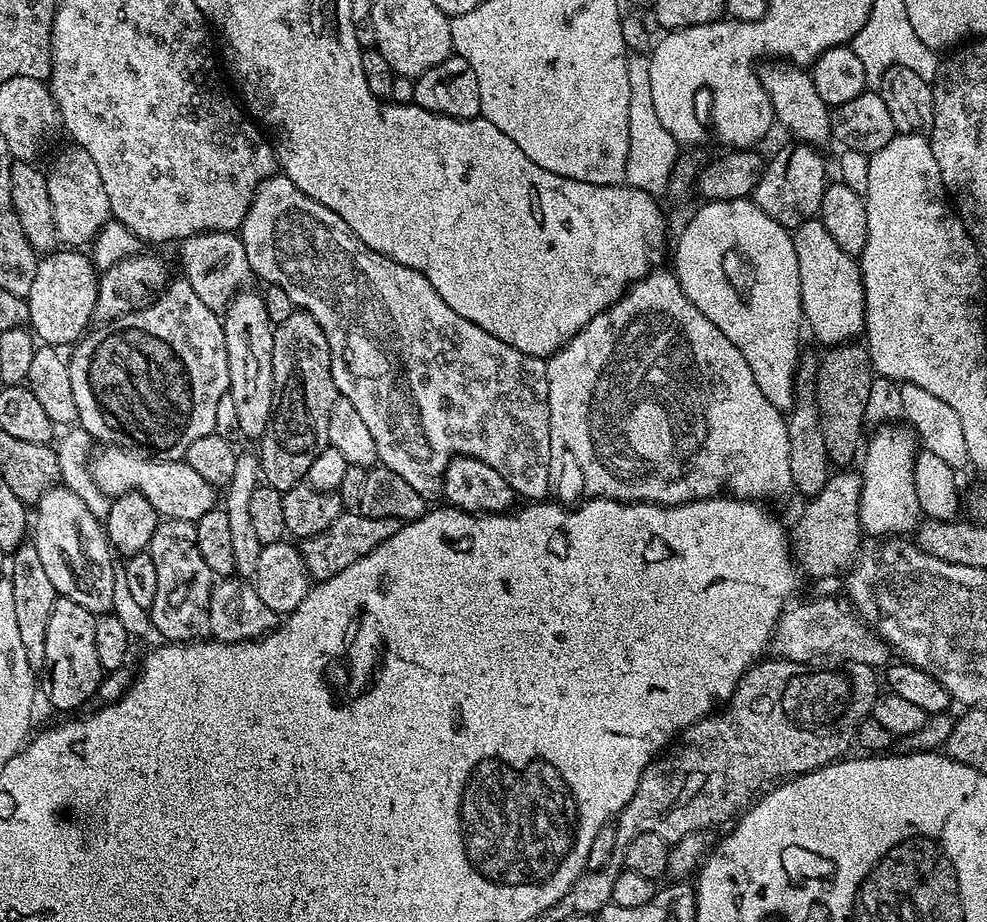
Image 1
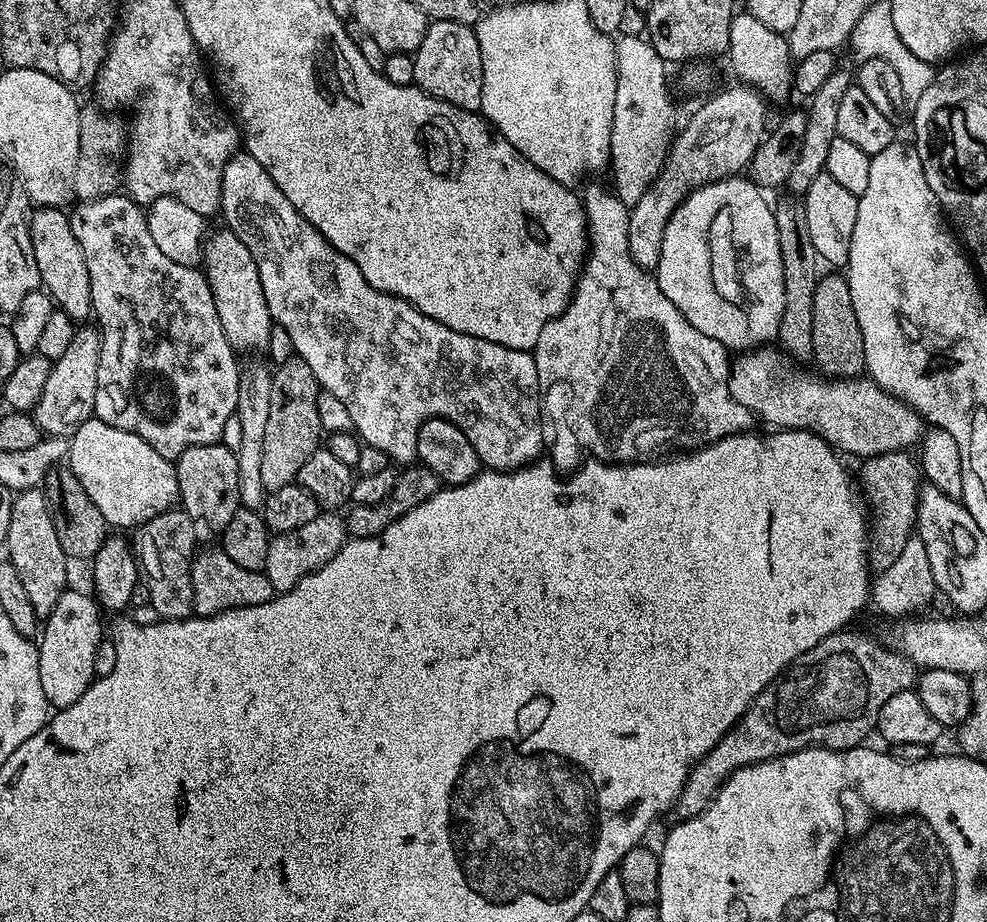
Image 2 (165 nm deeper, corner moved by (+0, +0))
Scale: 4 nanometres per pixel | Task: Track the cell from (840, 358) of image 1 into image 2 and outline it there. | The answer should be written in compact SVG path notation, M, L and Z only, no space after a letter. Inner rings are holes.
M821 275L813 292L813 346L811 359L823 375L838 380L856 378L865 371L862 329L854 315L854 302L850 299L847 275Z

